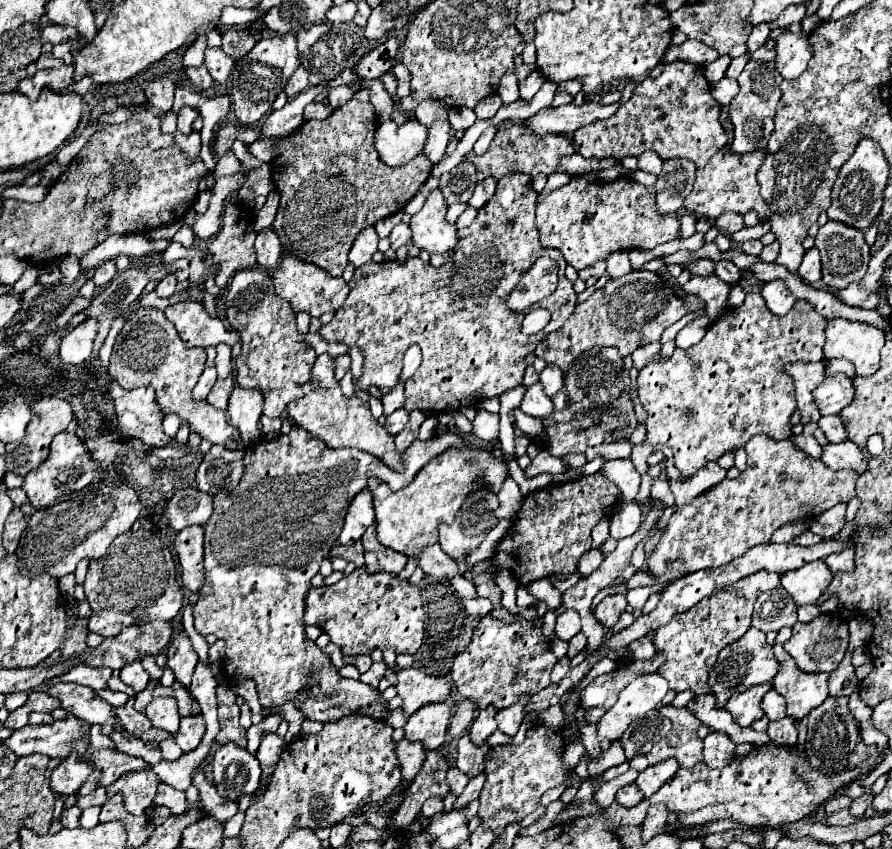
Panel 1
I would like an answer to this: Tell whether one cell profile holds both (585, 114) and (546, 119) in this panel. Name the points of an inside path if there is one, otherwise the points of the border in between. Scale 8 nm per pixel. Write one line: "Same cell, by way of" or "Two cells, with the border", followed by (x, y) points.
Same cell, by way of (565, 112)

